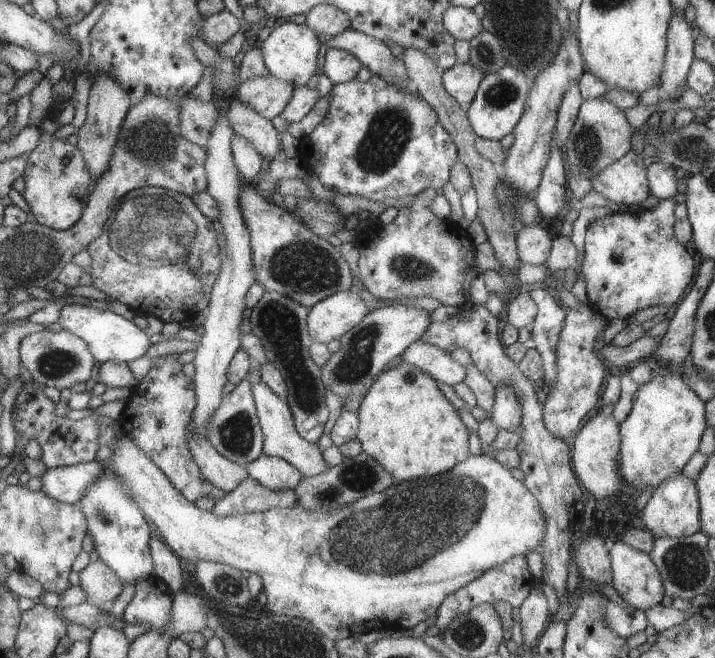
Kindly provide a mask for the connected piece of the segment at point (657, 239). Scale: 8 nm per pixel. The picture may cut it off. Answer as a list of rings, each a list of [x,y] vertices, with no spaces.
[[[661,199],[653,210],[622,209],[588,226],[585,236],[585,255],[580,269],[576,271],[577,279],[579,275],[586,282],[588,305],[609,322],[618,318],[626,321],[631,314],[649,306],[670,307],[677,304],[686,286],[692,282],[696,272],[696,262],[687,248],[676,238],[673,229],[673,224],[677,221],[675,205],[676,202],[672,199]]]

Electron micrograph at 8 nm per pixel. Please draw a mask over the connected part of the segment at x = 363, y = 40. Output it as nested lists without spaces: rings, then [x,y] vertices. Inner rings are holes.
[[[346,30],[330,38],[326,44],[330,49],[342,49],[357,56],[361,64],[367,66],[372,74],[381,76],[390,84],[394,85],[397,82],[396,74],[400,83],[410,80],[404,61],[392,55],[386,42],[373,36],[360,31]]]

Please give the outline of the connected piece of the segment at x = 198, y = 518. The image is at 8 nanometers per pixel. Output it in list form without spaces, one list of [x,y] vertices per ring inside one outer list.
[[[115,427],[118,432],[116,437],[118,448],[113,450],[113,456],[105,463],[112,475],[119,478],[125,491],[135,500],[135,503],[144,513],[146,520],[154,523],[154,526],[163,534],[164,542],[180,557],[192,562],[210,561],[224,563],[235,569],[248,570],[256,573],[263,580],[263,592],[267,596],[266,608],[275,615],[286,615],[304,619],[313,624],[324,637],[334,642],[340,639],[352,637],[354,633],[364,634],[371,630],[385,631],[389,628],[413,629],[427,618],[437,616],[438,609],[444,598],[456,592],[459,588],[470,584],[480,578],[487,570],[495,566],[503,565],[514,557],[525,557],[530,550],[539,551],[545,537],[547,524],[542,514],[540,503],[536,497],[526,488],[523,482],[518,481],[505,466],[502,466],[489,454],[470,455],[465,461],[458,463],[452,470],[423,479],[402,481],[384,490],[384,492],[372,493],[356,502],[339,506],[336,510],[328,512],[316,512],[302,507],[274,507],[264,512],[242,513],[232,516],[218,516],[212,511],[198,508],[196,503],[191,503],[183,494],[180,494],[168,477],[152,462],[145,452],[137,447],[127,435]]]

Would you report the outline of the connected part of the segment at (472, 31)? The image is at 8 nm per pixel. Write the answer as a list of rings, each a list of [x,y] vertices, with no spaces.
[[[450,5],[444,13],[445,29],[457,40],[470,40],[484,30],[481,19],[468,7]]]

